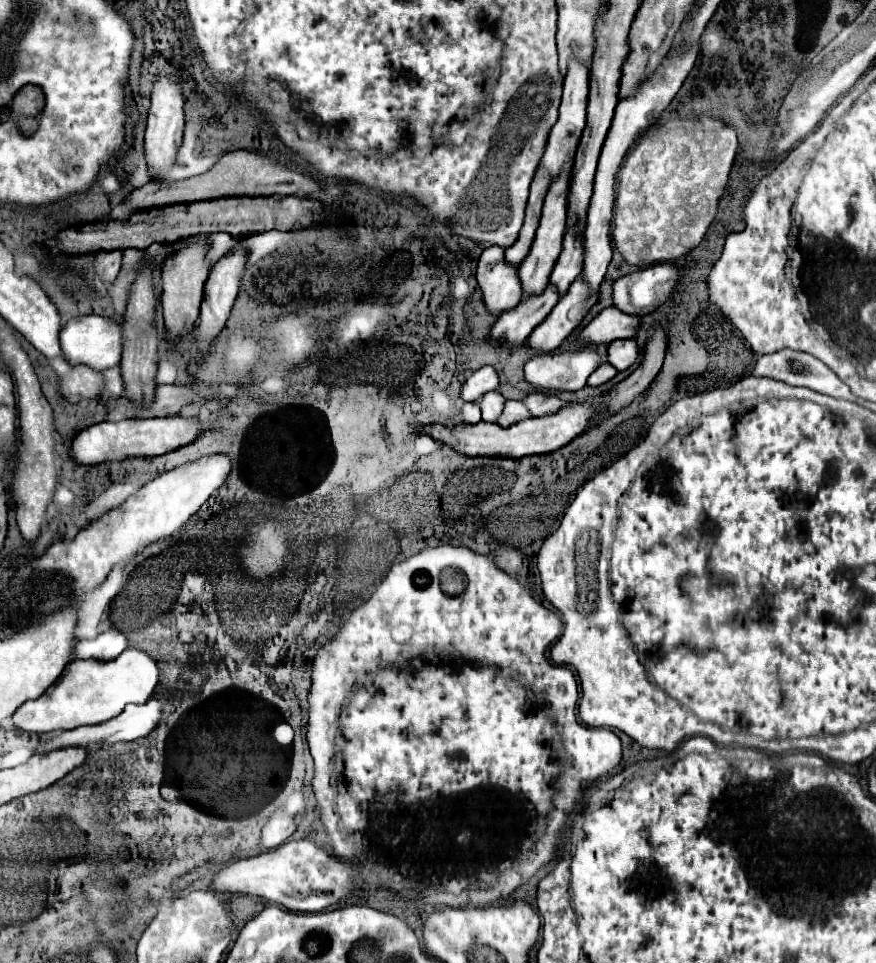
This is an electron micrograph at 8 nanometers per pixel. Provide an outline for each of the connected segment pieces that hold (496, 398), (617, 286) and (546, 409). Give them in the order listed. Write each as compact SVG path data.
M490 391L480 399L478 405L482 409L482 421L496 423L496 419L500 417L500 413L504 409L504 397L498 391Z
M636 271L636 273L632 273L632 275L620 277L620 279L612 285L612 287L614 287L614 291L612 291L614 307L618 307L622 313L636 315L636 317L644 317L644 315L652 313L652 311L660 305L660 299L658 299L658 301L654 301L652 305L644 307L644 309L638 309L638 307L634 307L634 305L630 303L630 285L632 285L632 283L636 283L636 279L640 277L640 273L644 273L644 271Z
M530 393L522 403L528 407L530 415L550 415L550 411L558 411L558 407L566 405L558 397L544 393Z

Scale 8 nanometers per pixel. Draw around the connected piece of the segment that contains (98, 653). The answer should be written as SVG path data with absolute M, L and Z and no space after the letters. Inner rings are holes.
M116 627L94 639L78 641L74 657L78 661L72 661L70 667L66 667L66 671L60 675L60 679L42 693L42 697L26 701L14 713L14 721L20 729L48 733L54 729L98 725L120 715L120 711L124 711L124 705L128 703L146 703L158 685L158 661L140 649L128 649L128 637Z

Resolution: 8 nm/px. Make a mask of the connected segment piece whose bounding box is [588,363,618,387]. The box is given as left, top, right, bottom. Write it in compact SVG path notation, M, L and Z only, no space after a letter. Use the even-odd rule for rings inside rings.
M604 363L604 365L600 365L600 367L588 377L588 385L590 385L590 387L598 387L598 385L610 381L616 373L618 373L618 371L614 371L614 367L610 367L610 363Z

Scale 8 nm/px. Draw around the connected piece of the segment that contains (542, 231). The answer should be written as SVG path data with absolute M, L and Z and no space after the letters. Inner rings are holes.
M564 179L562 183L554 183L554 187L550 187L546 201L544 201L540 227L536 231L536 239L532 243L530 255L522 261L522 267L518 267L518 277L520 277L522 289L524 289L522 299L540 295L546 289L546 283L550 277L550 267L554 267L554 259L558 259L558 251L562 249L562 239L564 239L564 231L566 231L566 183L570 183L570 181Z

